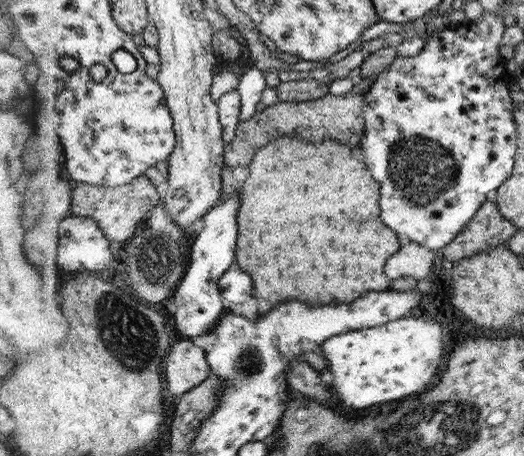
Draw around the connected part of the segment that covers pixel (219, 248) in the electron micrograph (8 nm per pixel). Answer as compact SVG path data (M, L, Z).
M241 191L234 192L225 202L215 206L203 220L197 237L191 240L189 266L183 277L179 290L170 300L175 314L173 330L180 337L195 338L205 336L215 330L217 324L227 314L225 298L221 294L220 280L237 260L237 242L239 242L239 208L241 208Z

